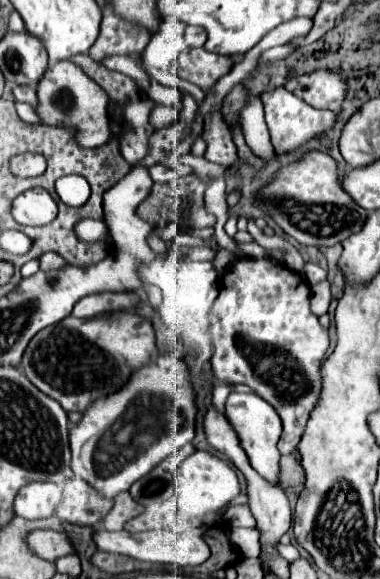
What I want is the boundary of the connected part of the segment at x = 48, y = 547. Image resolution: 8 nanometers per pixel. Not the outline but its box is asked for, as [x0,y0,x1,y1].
[28,530,76,562]

